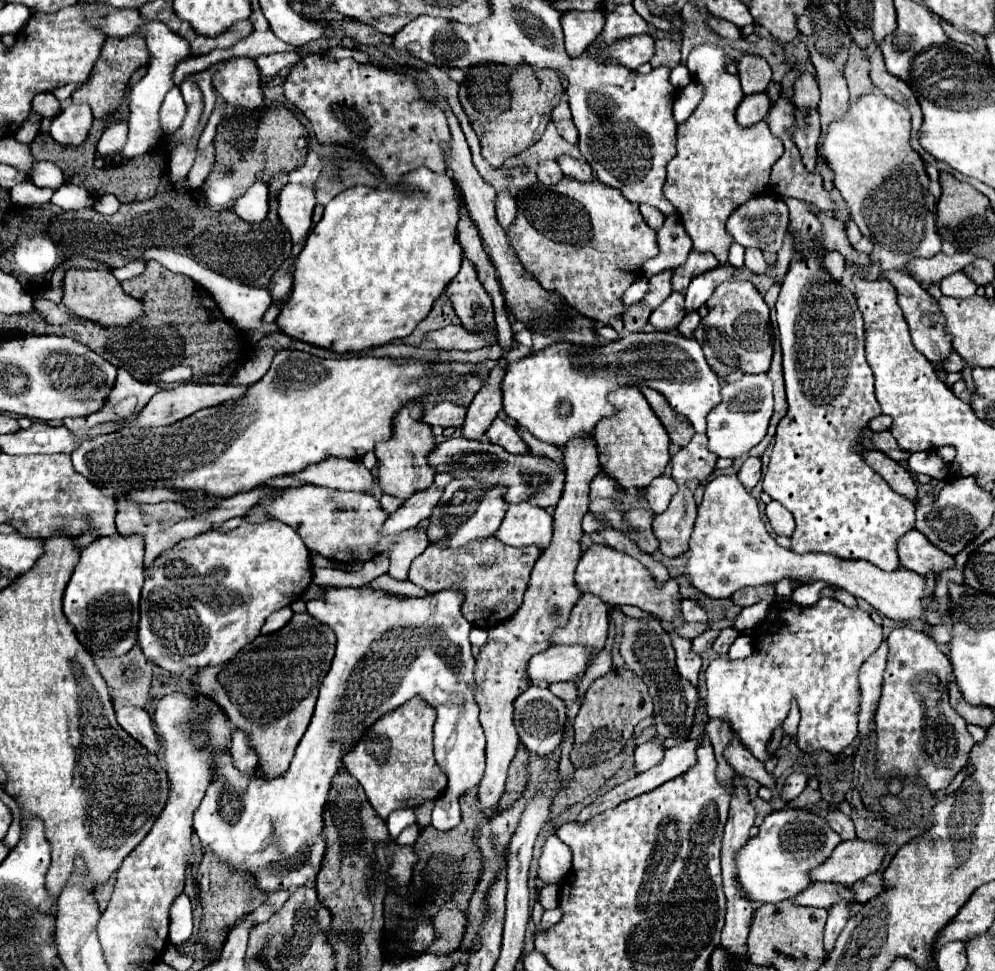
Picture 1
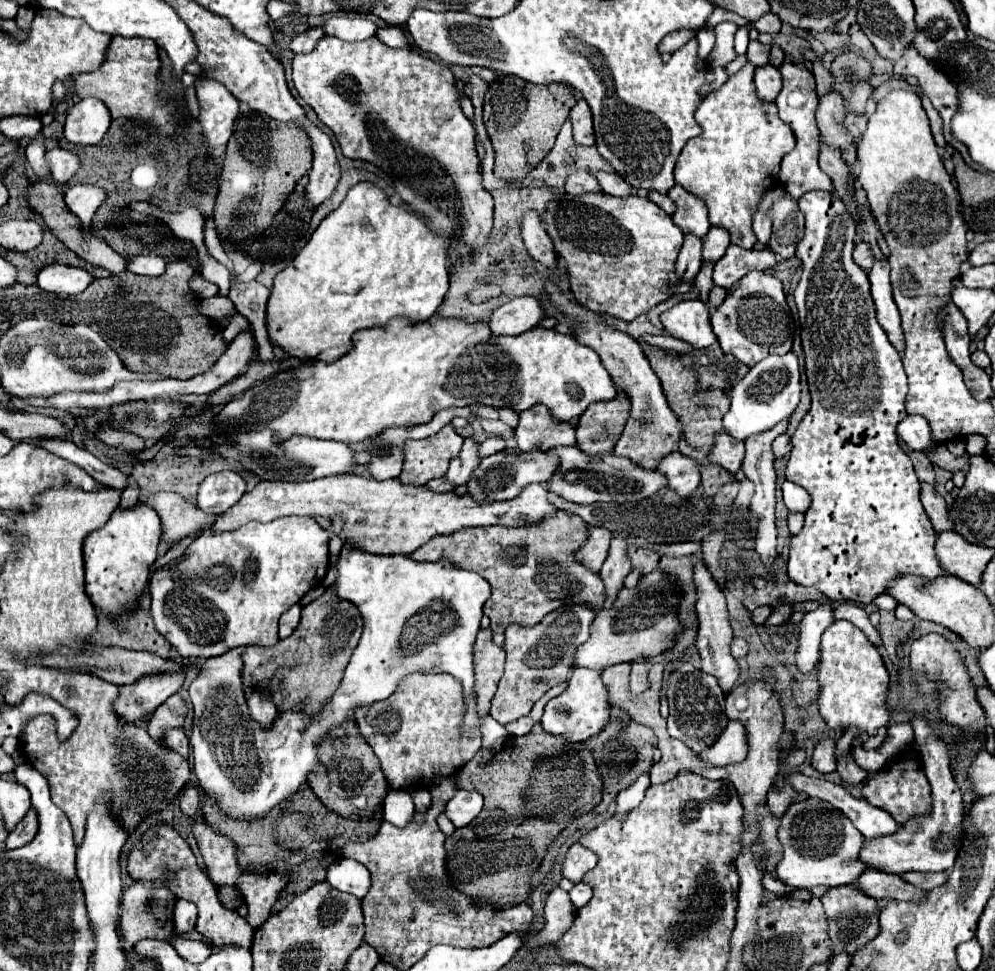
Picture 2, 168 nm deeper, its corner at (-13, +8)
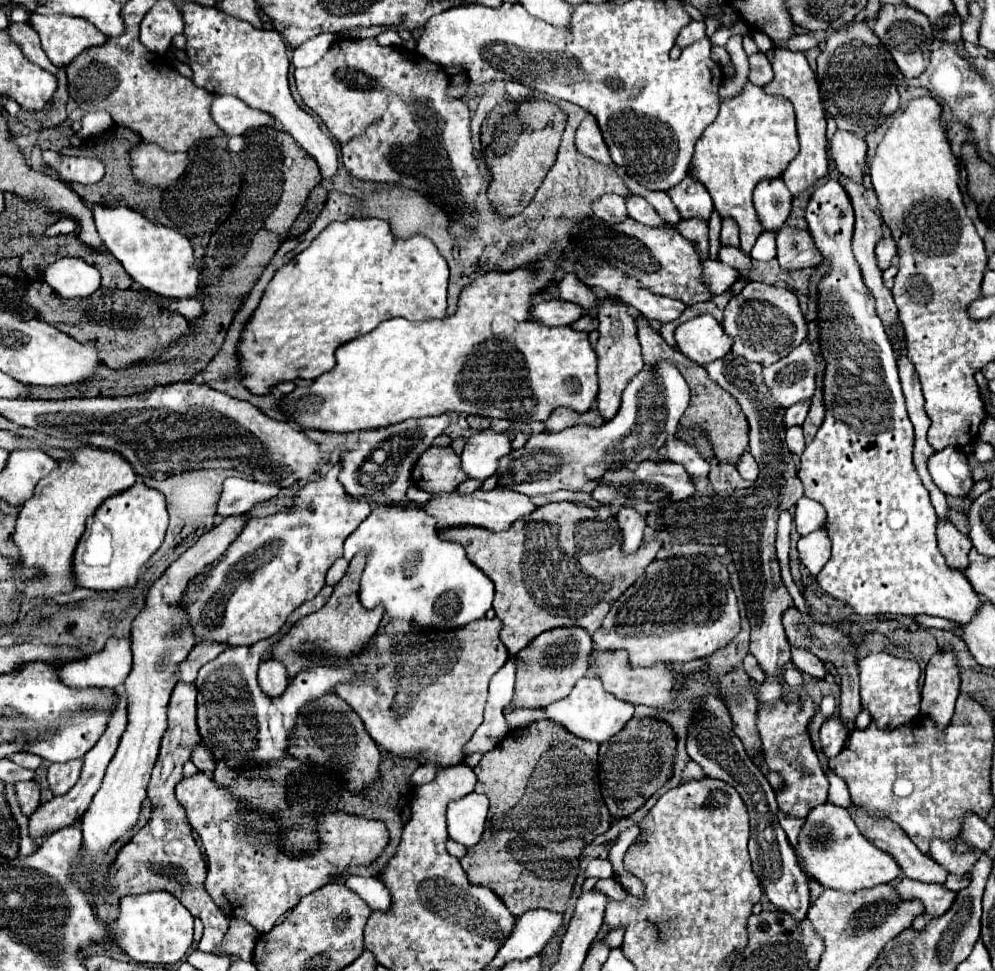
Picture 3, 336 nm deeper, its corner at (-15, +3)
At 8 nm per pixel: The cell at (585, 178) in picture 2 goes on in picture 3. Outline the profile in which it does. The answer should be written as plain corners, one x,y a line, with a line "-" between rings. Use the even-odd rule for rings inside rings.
603,194
591,206
593,206
593,214
597,218
607,220
607,222
619,222
619,220
627,218
625,200
621,196
617,196
617,194

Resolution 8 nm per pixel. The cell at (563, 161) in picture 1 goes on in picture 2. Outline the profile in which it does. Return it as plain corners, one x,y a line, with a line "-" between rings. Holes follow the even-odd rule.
593,173
593,175
599,179
603,191
609,193
609,195
615,195
615,197
637,195
637,191
629,183
625,183
619,175
615,175
615,173

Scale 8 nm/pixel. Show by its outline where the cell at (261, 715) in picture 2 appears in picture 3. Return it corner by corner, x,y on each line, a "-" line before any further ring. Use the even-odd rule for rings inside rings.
265,658
263,664
259,666
257,680
259,680
261,692
267,698
279,698
283,694
283,690
287,688
287,684
289,684
287,670
279,662
275,662
271,658

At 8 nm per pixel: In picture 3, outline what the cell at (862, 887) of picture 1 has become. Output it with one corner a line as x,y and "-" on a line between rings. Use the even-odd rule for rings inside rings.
949,874
947,880
945,880
945,888
947,888
947,890
953,890
953,892
963,890
963,888
967,888
967,886
969,886
969,874
965,874
965,876

